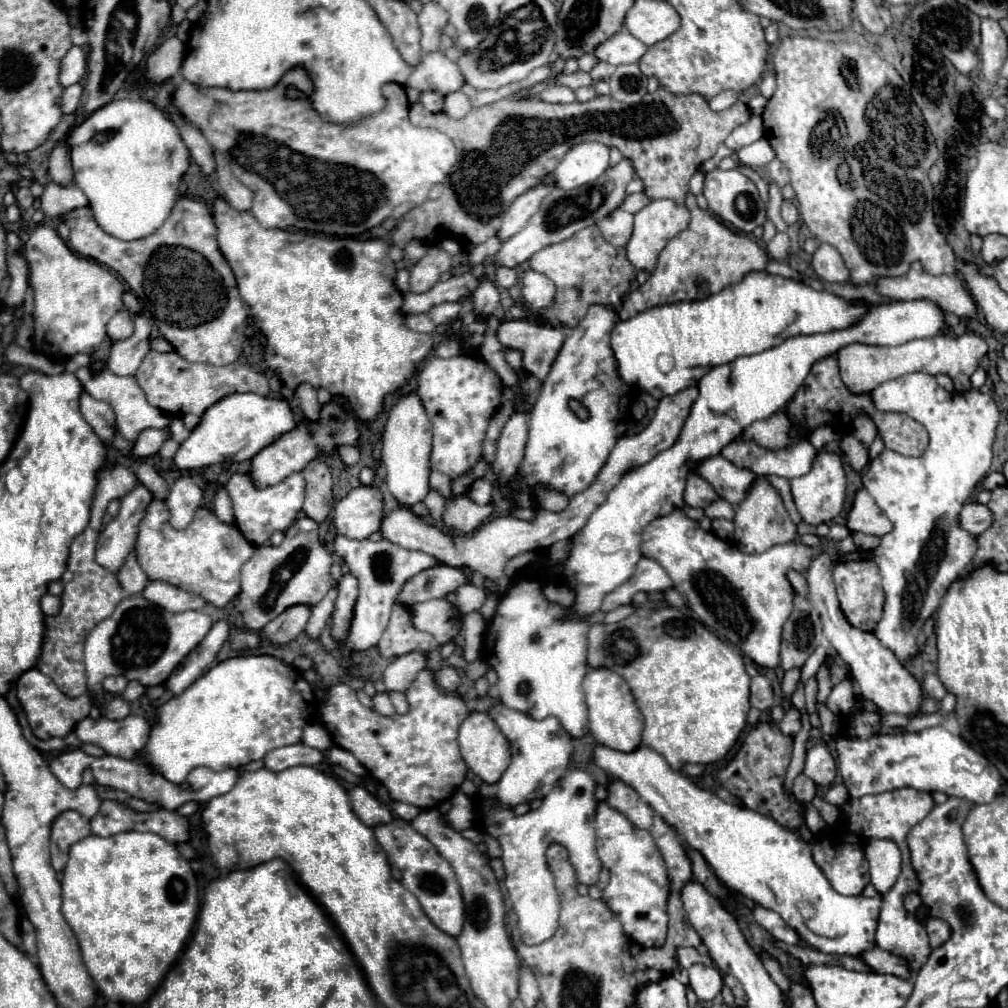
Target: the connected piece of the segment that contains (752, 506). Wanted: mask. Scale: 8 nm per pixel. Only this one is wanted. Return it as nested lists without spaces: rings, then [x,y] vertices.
[[[756,478],[752,484],[752,490],[748,492],[748,496],[740,502],[738,510],[736,510],[736,546],[746,552],[746,554],[762,554],[768,548],[776,546],[776,544],[786,544],[796,540],[798,532],[796,532],[796,524],[790,520],[780,496],[776,494],[776,490],[768,484],[766,478]]]

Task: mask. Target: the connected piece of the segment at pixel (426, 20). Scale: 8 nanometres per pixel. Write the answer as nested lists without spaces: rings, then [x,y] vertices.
[[[436,2],[424,4],[422,12],[418,14],[418,24],[422,30],[422,42],[420,42],[422,52],[440,50],[440,36],[446,22],[448,22],[448,14],[442,6],[438,6]]]

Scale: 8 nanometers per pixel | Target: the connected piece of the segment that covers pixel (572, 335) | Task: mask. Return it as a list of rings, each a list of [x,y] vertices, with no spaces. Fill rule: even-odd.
[[[592,304],[582,322],[568,332],[530,412],[526,454],[520,466],[520,474],[530,488],[548,488],[572,498],[586,490],[606,464],[610,450],[618,440],[618,398],[624,390],[624,382],[616,374],[616,360],[610,348],[610,330],[614,324],[614,308]],[[570,398],[580,400],[588,408],[590,416],[586,420],[580,420],[570,410]]]

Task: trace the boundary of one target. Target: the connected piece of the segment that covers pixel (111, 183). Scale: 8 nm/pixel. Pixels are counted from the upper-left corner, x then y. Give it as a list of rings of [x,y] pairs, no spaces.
[[[114,100],[98,108],[82,124],[72,126],[66,144],[70,146],[70,160],[74,168],[73,182],[88,196],[96,222],[108,234],[122,240],[144,238],[162,226],[174,208],[178,196],[178,184],[188,170],[190,152],[184,146],[176,126],[148,100]]]

